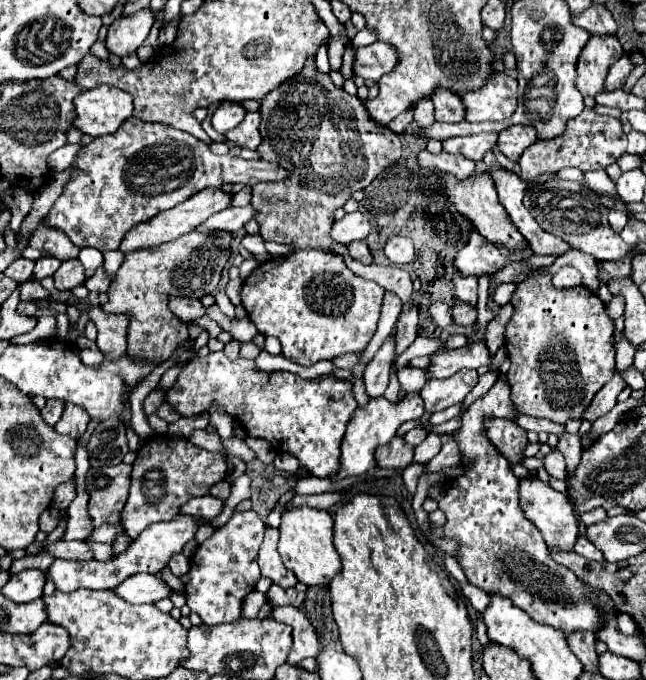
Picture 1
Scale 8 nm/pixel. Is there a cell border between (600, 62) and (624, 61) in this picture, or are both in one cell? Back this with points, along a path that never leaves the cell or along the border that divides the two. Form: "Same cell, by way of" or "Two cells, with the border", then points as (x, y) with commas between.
Two cells, with the border (605, 92), (604, 81), (606, 80), (610, 67), (615, 63), (615, 60), (617, 58), (620, 58), (623, 54), (626, 53)

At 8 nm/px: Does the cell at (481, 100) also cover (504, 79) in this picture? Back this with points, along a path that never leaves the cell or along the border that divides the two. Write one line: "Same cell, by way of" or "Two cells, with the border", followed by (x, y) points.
Same cell, by way of (495, 91)

